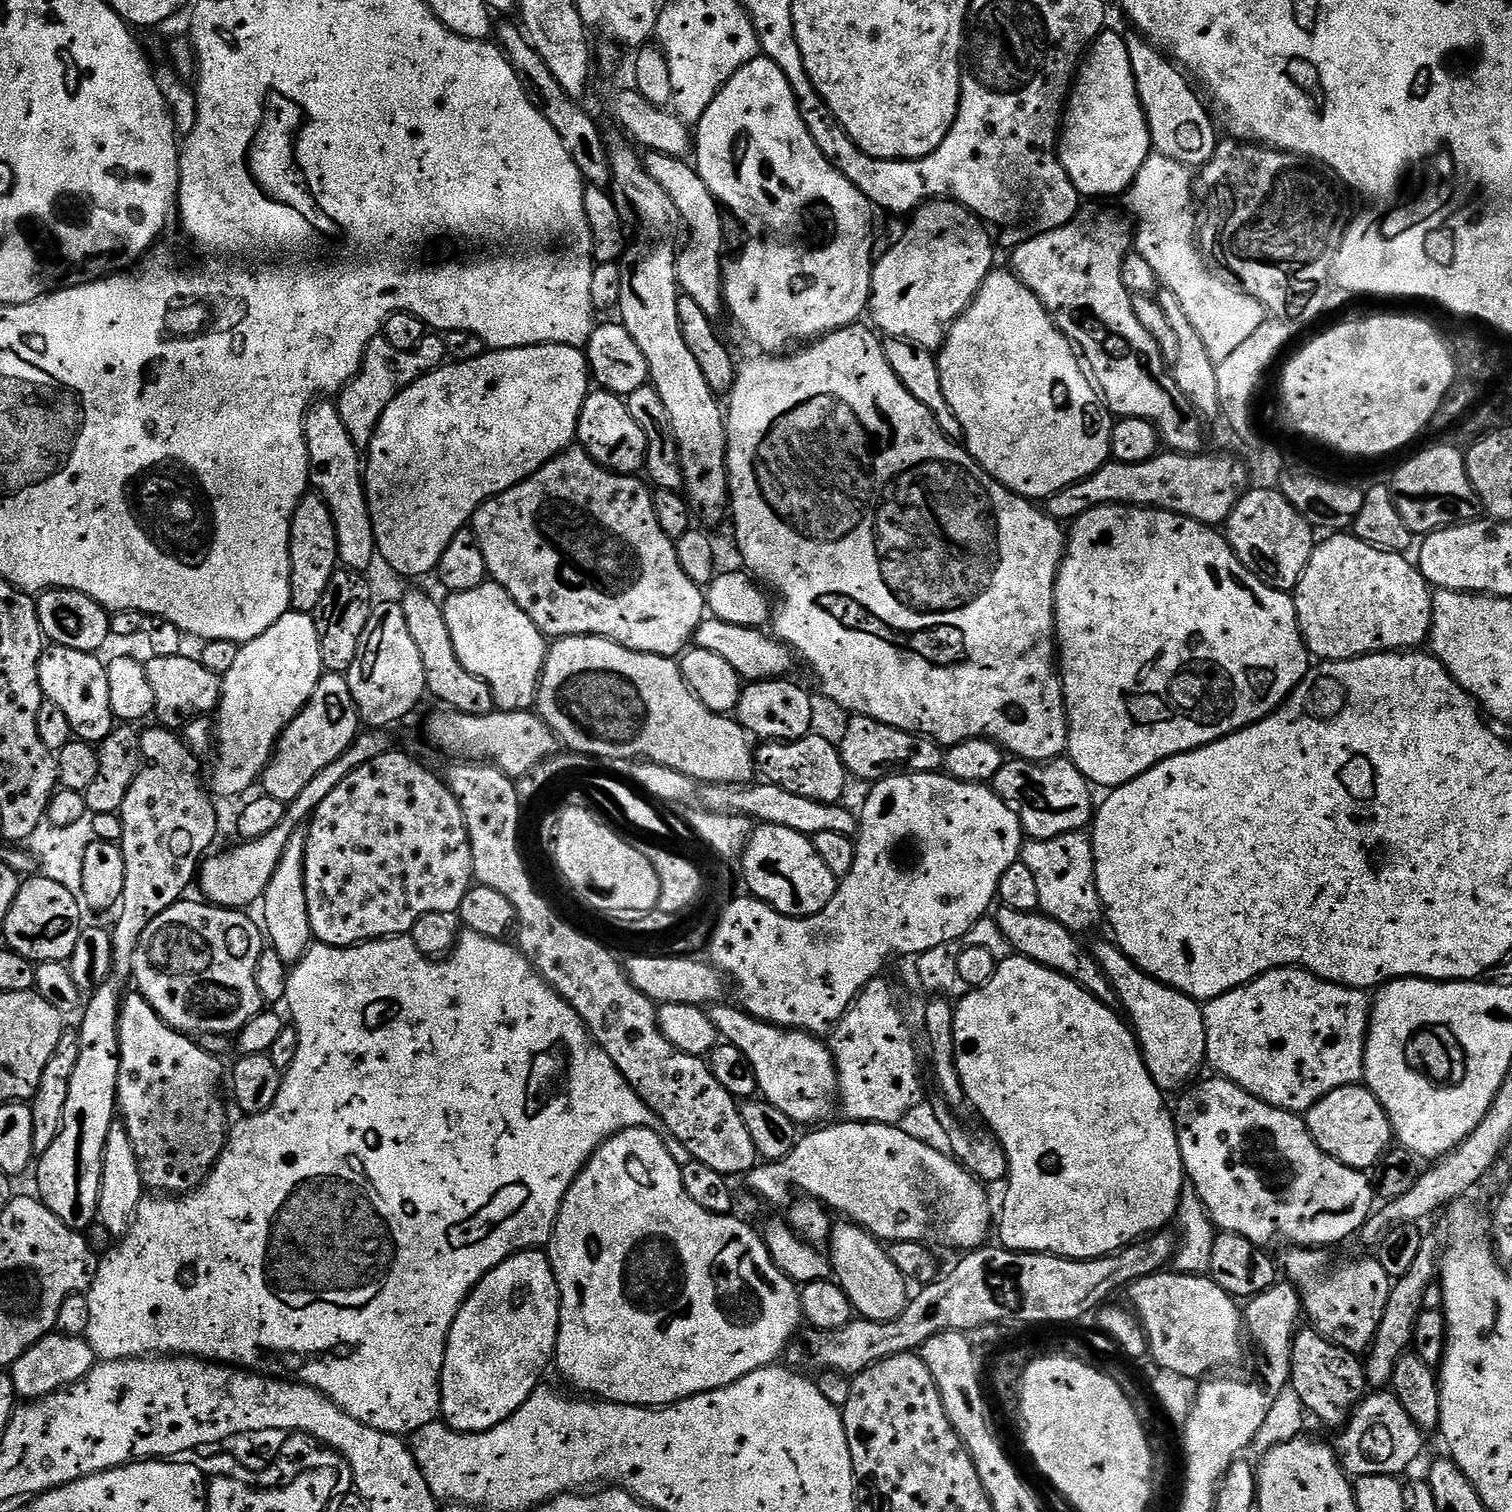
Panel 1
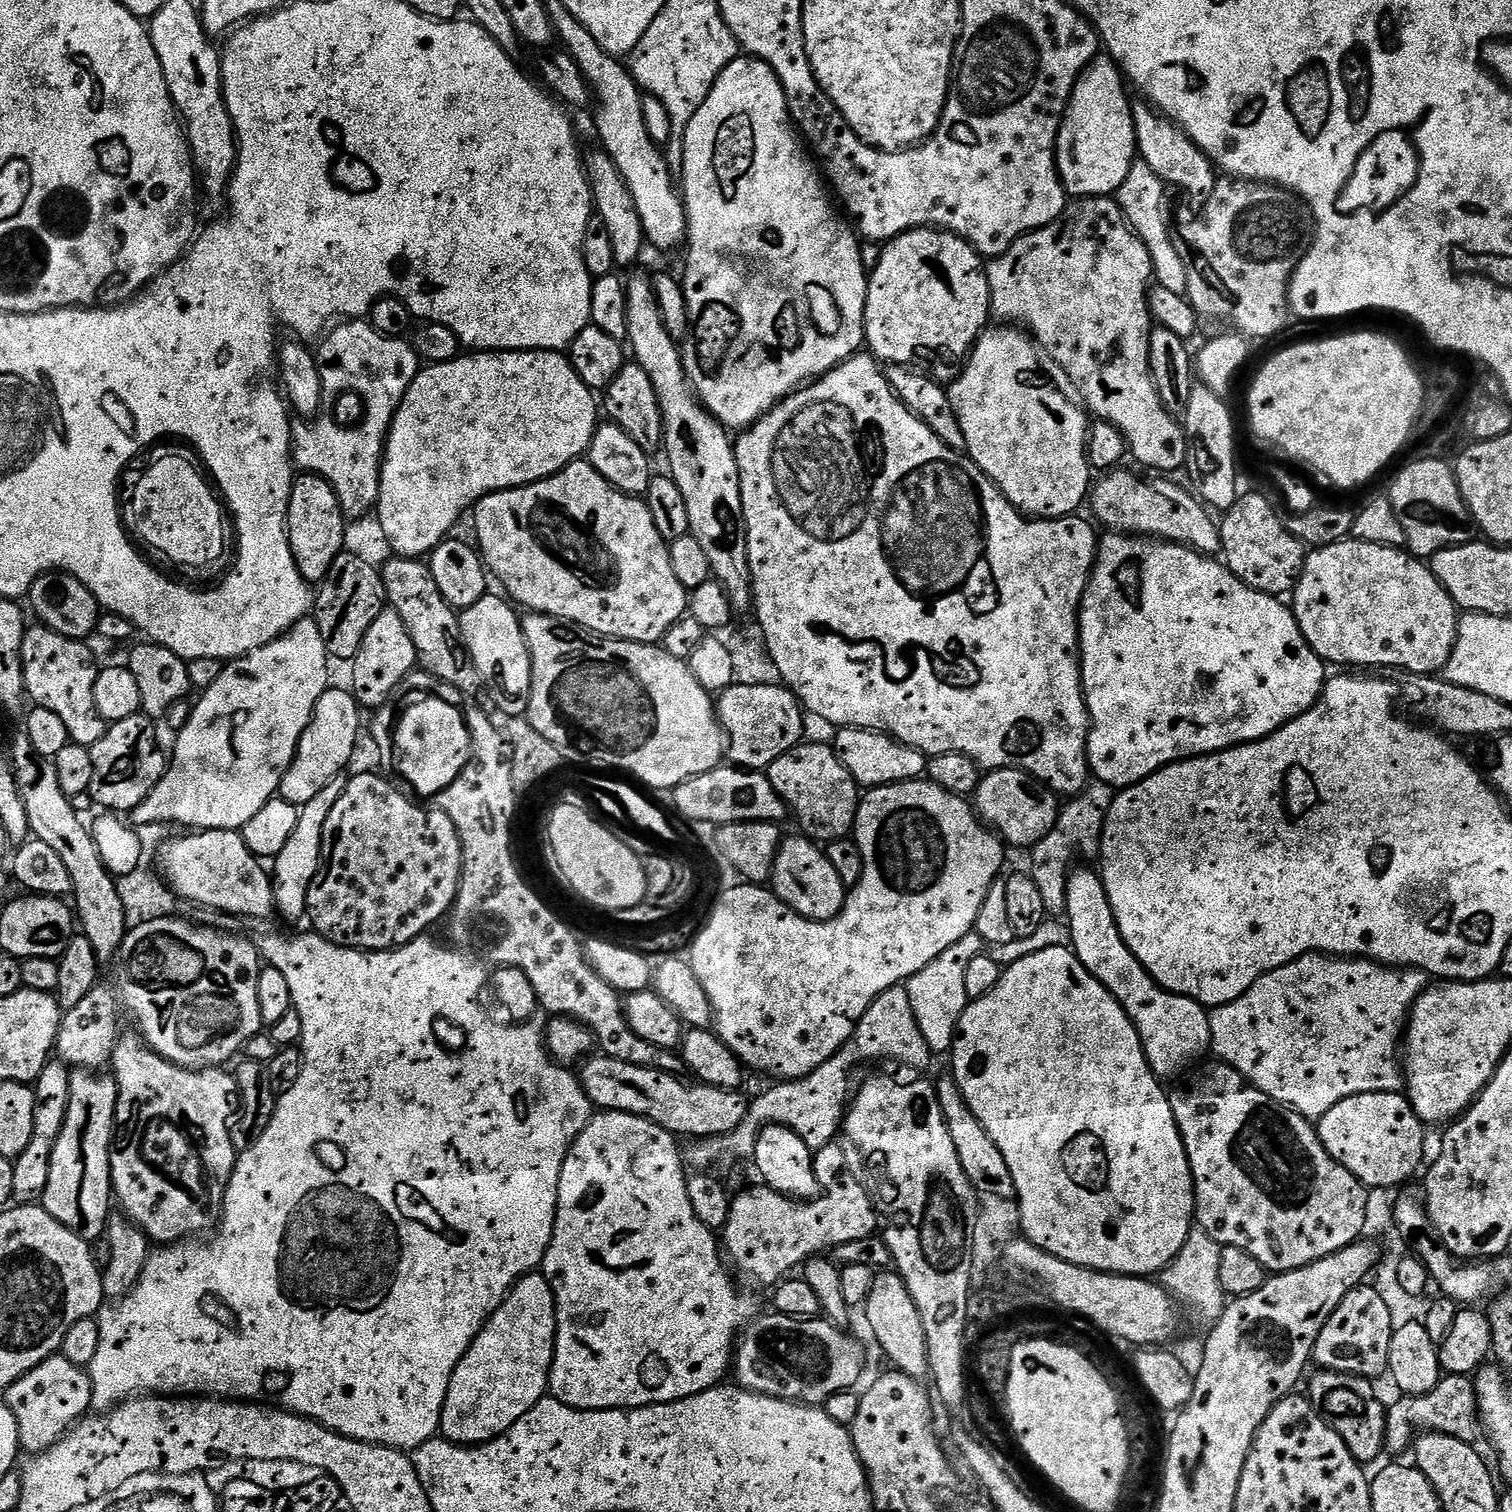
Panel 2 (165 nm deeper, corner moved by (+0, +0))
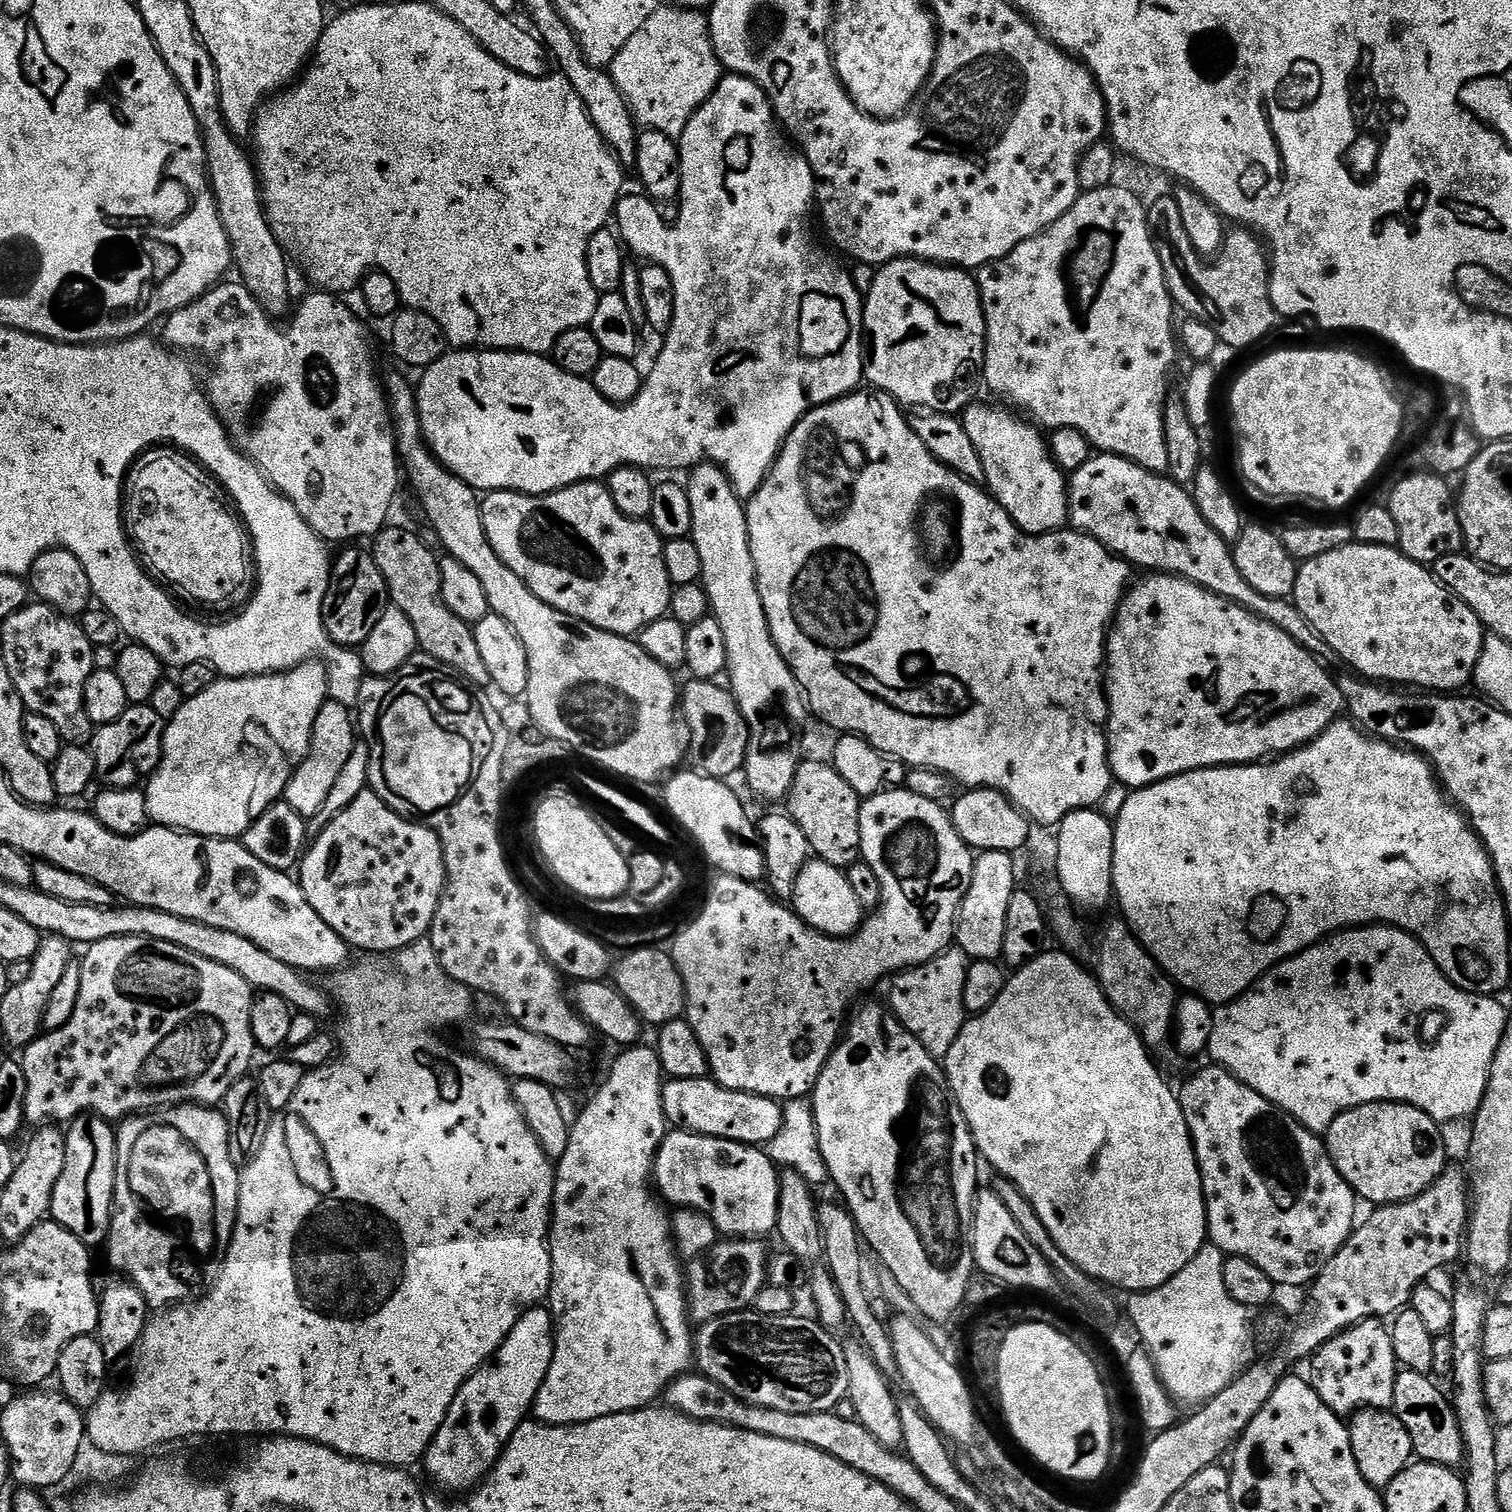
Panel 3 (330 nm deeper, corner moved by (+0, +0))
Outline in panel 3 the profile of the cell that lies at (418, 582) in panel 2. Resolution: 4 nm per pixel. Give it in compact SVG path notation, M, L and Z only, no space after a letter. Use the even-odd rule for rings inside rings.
M385 526L381 532L377 532L370 545L372 557L378 562L378 570L382 570L382 578L386 578L389 601L395 608L402 610L406 618L410 618L416 643L423 655L438 658L438 662L446 662L446 666L470 678L470 682L477 684L480 689L487 689L492 679L478 650L473 625L462 622L462 618L453 614L442 598L442 574L440 560L435 556L437 553L410 529L392 527Z

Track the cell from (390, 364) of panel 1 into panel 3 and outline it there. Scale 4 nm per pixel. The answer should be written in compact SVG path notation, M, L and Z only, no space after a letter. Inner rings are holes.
M221 282L184 308L168 313L162 324L164 327L163 343L184 354L192 351L204 351L208 355L208 360L212 363L212 373L208 376L208 384L206 380L206 395L208 401L212 403L216 417L224 424L228 435L232 437L232 443L249 460L260 467L260 471L295 506L295 509L302 514L303 520L311 526L321 540L330 544L331 542L344 544L357 541L354 540L356 538L375 537L376 533L381 532L389 523L388 515L392 512L392 503L396 500L400 480L402 484L402 465L393 452L396 446L396 431L392 429L392 413L388 410L388 397L385 389L382 387L381 381L380 384L376 381L376 372L372 369L372 348L368 345L368 332L364 329L363 322L340 301L343 299L339 295L327 290L312 290L316 292L310 293L297 308L295 305L294 311L287 321L289 324L285 328L279 328L276 325L279 323L268 315L268 311L260 305L258 298L254 298L254 294L245 284L242 282L228 283Z

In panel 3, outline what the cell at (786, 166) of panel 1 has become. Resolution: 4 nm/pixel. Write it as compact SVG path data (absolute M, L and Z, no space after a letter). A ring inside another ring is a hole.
M728 74L721 79L720 84L714 90L714 94L702 107L697 110L688 119L688 125L683 134L678 137L680 145L680 165L682 166L682 186L680 187L680 195L678 197L678 205L680 204L680 213L676 216L676 224L668 225L662 217L656 216L653 201L649 200L643 194L637 196L628 196L629 194L621 195L620 200L616 203L614 213L614 228L618 233L625 249L629 253L632 252L636 256L645 256L645 261L661 264L663 268L670 274L670 282L674 282L674 318L671 326L668 327L666 335L663 337L664 349L656 356L656 365L643 377L640 393L633 398L628 404L612 404L606 398L602 398L602 394L598 394L598 390L593 386L591 379L575 376L570 374L565 368L560 368L556 365L556 361L549 358L547 355L535 356L532 352L505 352L503 350L452 350L449 351L438 362L434 362L426 369L423 369L420 380L420 388L415 389L416 405L418 406L418 414L422 422L422 430L424 431L424 440L432 453L436 455L436 459L452 471L455 476L461 476L465 483L476 489L477 493L487 494L490 492L524 492L527 496L545 496L547 492L556 492L559 488L569 488L571 484L583 484L586 480L594 480L597 482L603 481L614 470L619 468L642 468L645 470L653 470L652 468L685 468L691 470L697 464L711 462L719 464L728 476L728 480L732 483L732 489L736 491L741 498L750 498L762 486L762 482L768 477L768 471L772 468L772 463L780 454L780 448L784 445L784 439L789 436L794 430L794 426L802 417L808 413L809 408L816 408L820 404L828 404L832 400L837 400L843 396L849 396L850 393L857 391L865 383L864 365L866 363L866 333L864 330L864 301L862 294L856 289L856 284L852 280L851 271L846 267L839 268L818 245L812 241L812 232L808 229L808 211L813 211L814 201L816 198L816 179L812 173L812 167L808 165L808 159L804 157L789 141L786 139L785 133L778 127L778 121L775 112L772 111L772 104L768 100L768 96L757 86L753 80L745 76L737 76Z

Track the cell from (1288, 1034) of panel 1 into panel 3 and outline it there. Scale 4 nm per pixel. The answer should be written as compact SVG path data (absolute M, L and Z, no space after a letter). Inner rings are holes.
M1383 924L1361 926L1337 932L1304 952L1291 956L1289 960L1284 960L1269 972L1265 972L1251 989L1242 993L1238 999L1232 1000L1229 1004L1219 1005L1212 1014L1210 1042L1206 1052L1216 1059L1213 1061L1219 1067L1233 1072L1243 1084L1250 1086L1250 1090L1262 1094L1262 1098L1266 1098L1271 1104L1276 1104L1283 1112L1289 1112L1299 1124L1317 1134L1327 1133L1334 1118L1338 1118L1346 1110L1374 1102L1409 1104L1422 1110L1430 1119L1437 1122L1464 1119L1467 1121L1475 1117L1478 1106L1486 1094L1490 1066L1494 1062L1498 1042L1502 1042L1502 1034L1510 1018L1510 1012L1507 1012L1498 1001L1496 996L1480 996L1476 992L1464 992L1457 984L1451 984L1447 974L1437 966L1428 949L1409 932ZM1424 1012L1444 1012L1445 1018L1448 1019L1444 1024L1444 1033L1433 1044L1424 1045L1420 1041L1420 1019L1423 1018Z

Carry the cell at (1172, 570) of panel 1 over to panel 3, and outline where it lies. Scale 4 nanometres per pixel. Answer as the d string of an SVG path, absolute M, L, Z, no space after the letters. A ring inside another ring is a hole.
M1148 574L1145 580L1137 579L1124 593L1124 601L1116 611L1110 625L1106 645L1106 671L1104 686L1108 697L1108 764L1112 775L1130 790L1157 784L1183 772L1193 772L1199 768L1223 768L1225 764L1255 764L1269 758L1279 758L1285 752L1293 752L1318 738L1345 711L1344 695L1339 683L1327 672L1325 665L1303 648L1290 634L1286 634L1277 624L1271 624L1247 612L1233 600L1222 598L1194 582L1180 576Z

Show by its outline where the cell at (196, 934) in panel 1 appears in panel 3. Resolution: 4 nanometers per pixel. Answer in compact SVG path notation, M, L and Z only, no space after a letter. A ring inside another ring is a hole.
M111 936L97 944L87 945L84 960L79 961L82 970L82 986L78 989L78 1006L74 1006L74 1014L70 1014L70 1022L66 1022L66 1026L62 1026L53 1032L44 1032L36 1037L27 1048L22 1052L22 1063L24 1073L26 1074L26 1110L24 1111L25 1121L32 1126L48 1126L53 1122L71 1122L78 1116L83 1116L85 1112L93 1112L96 1116L109 1122L123 1122L130 1116L143 1114L161 1108L170 1108L177 1104L202 1104L205 1106L219 1105L226 1098L226 1094L230 1090L230 1086L234 1086L234 1082L245 1079L249 1075L248 1067L252 1064L252 1055L258 1052L256 1039L250 1030L250 1010L252 1009L252 1001L254 999L254 989L251 985L239 976L234 970L228 969L225 965L212 961L210 958L200 957L197 953L186 950L180 944L171 944L170 942L162 942L161 940L151 940L149 936Z

